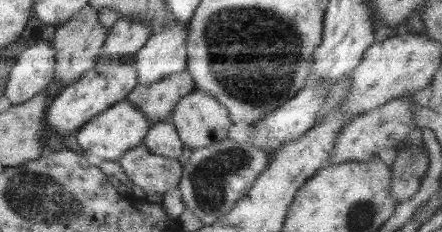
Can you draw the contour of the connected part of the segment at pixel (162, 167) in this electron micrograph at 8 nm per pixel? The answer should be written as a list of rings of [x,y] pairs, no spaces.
[[[143,143],[123,156],[118,160],[121,168],[133,185],[139,185],[148,194],[163,195],[169,189],[178,187],[183,171],[179,161],[155,155]]]

